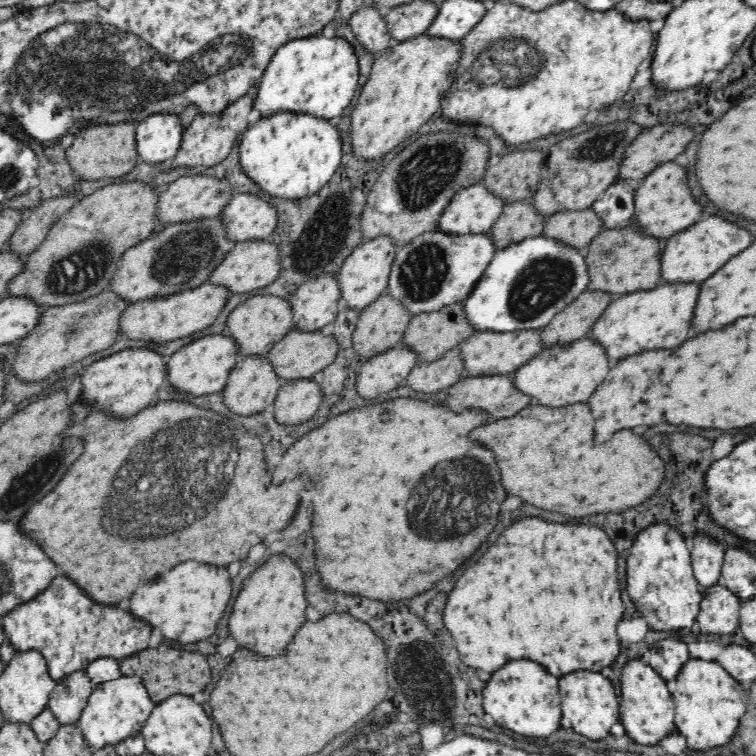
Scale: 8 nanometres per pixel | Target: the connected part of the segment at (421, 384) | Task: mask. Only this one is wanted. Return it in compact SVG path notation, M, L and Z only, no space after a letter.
M455 347L438 360L418 361L404 384L418 392L438 392L462 380L466 372L461 350Z

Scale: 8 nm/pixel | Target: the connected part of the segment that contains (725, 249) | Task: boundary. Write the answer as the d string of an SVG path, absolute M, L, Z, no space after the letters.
M710 216L700 220L698 224L686 228L686 232L674 234L666 240L666 248L662 252L662 278L666 282L702 282L710 278L718 268L722 268L732 256L746 250L752 240L754 238L748 230L724 218Z

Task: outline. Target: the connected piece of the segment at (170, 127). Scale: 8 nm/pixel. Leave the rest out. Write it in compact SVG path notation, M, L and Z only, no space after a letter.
M148 114L136 123L136 146L140 161L155 164L170 162L181 147L185 131L181 114Z

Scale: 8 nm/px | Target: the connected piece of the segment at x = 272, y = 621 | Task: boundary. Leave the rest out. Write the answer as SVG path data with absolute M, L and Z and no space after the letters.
M272 556L244 580L244 588L234 602L228 628L240 646L258 652L258 656L282 656L284 648L298 632L296 628L306 622L306 606L308 602L304 594L304 574L300 572L298 564L294 564L290 556Z

